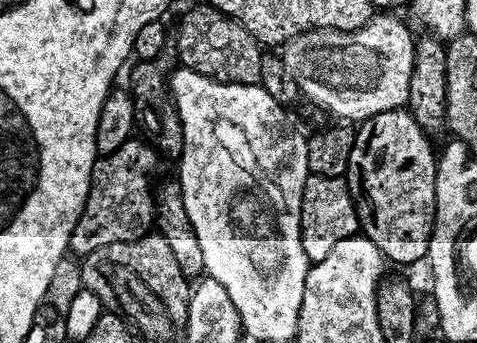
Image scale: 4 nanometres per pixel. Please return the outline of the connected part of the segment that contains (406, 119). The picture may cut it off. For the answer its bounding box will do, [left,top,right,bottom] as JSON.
[346,108,438,263]

